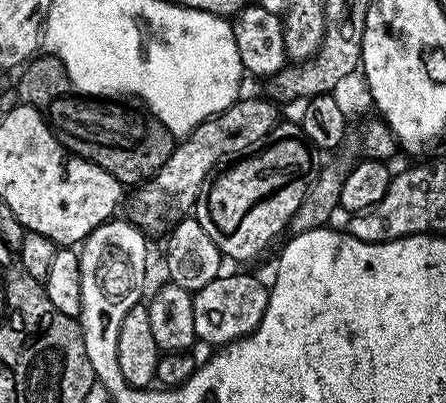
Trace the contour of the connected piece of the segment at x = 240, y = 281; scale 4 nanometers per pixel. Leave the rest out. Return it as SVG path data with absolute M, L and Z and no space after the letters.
M222 273L211 284L199 288L193 294L195 308L195 332L198 339L209 348L220 348L230 342L245 338L253 333L263 320L263 312L267 312L270 287L265 286L253 274Z

